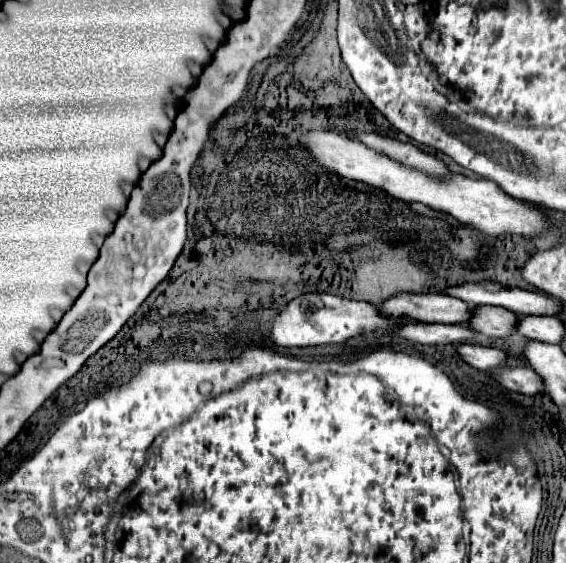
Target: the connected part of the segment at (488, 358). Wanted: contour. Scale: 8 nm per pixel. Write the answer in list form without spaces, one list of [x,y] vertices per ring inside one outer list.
[[[464,343],[458,345],[456,353],[474,369],[486,371],[490,367],[498,367],[506,361],[504,351],[494,349],[494,347],[482,347],[482,345],[472,345],[472,343]]]

